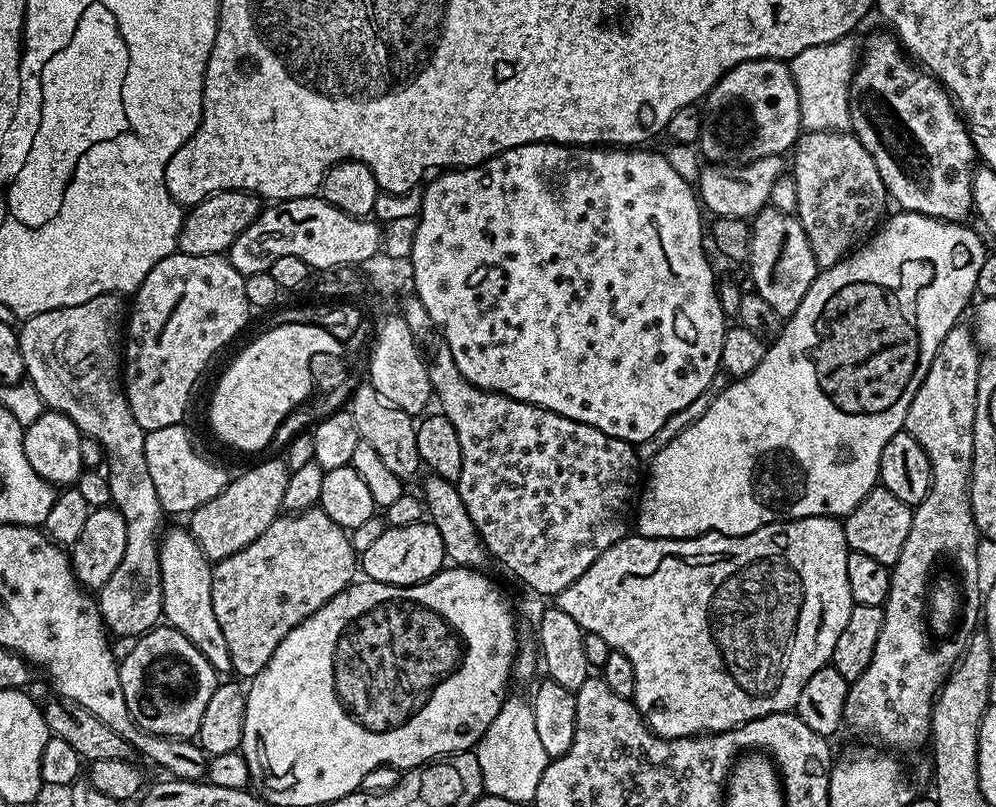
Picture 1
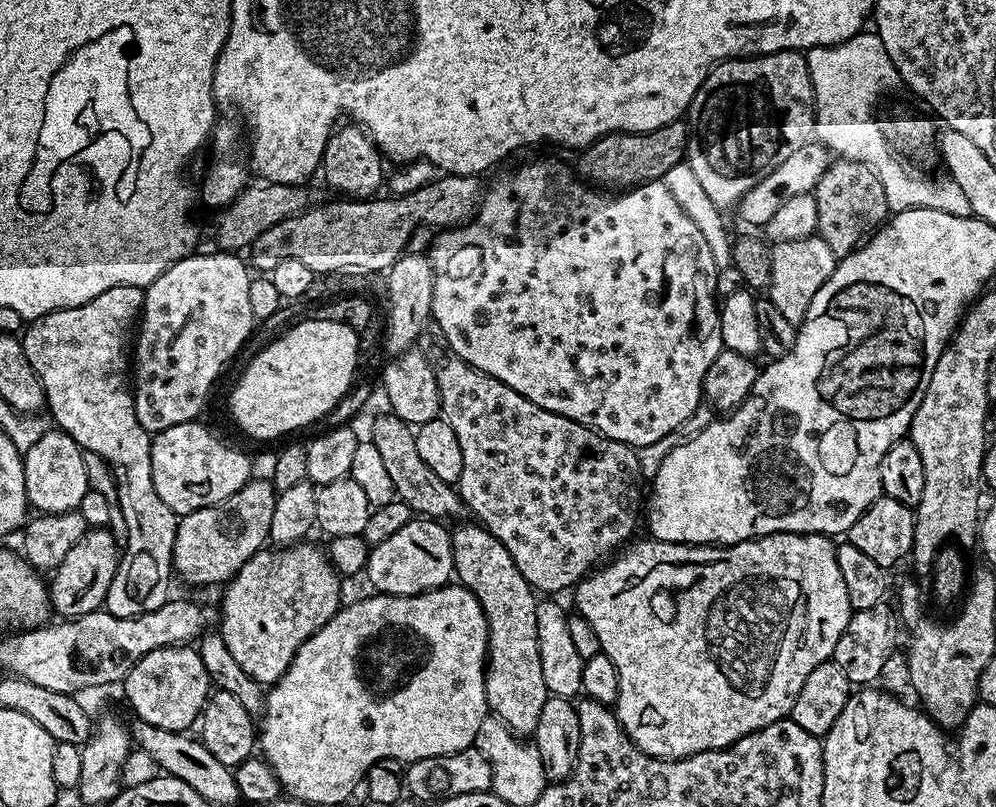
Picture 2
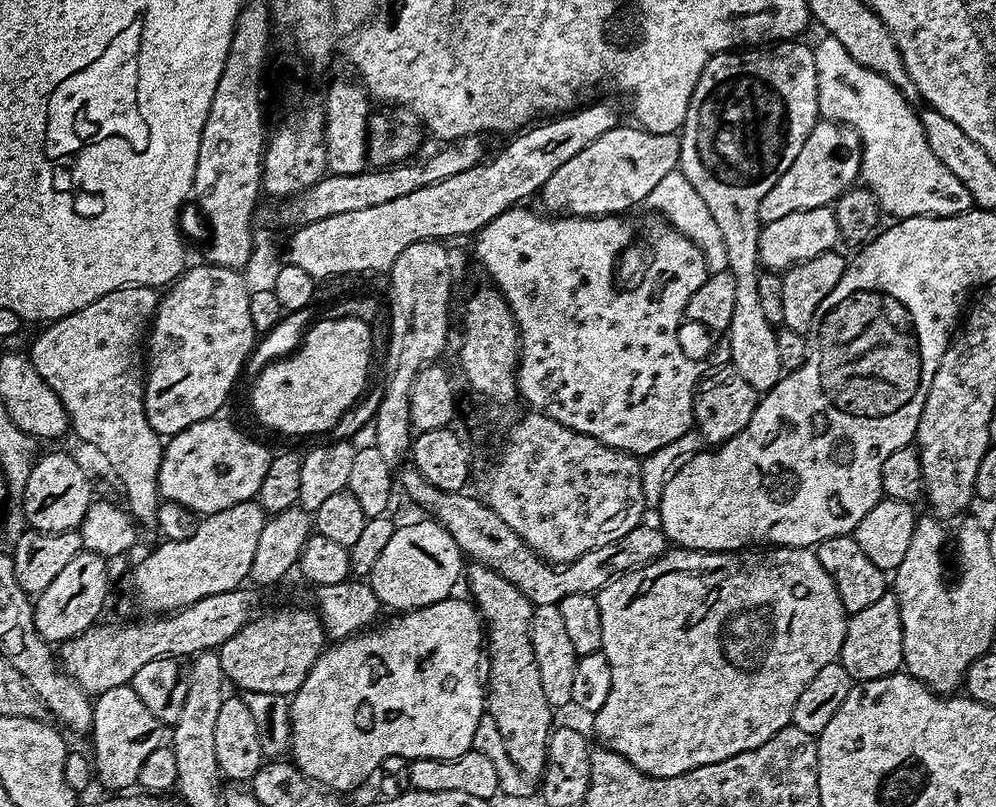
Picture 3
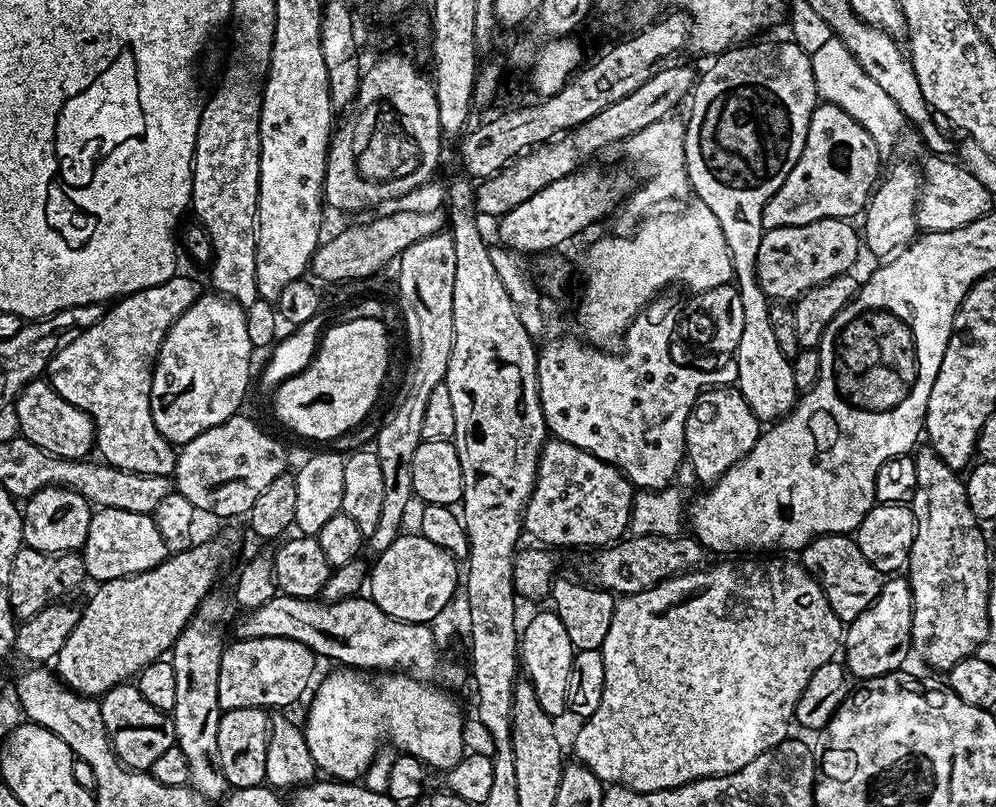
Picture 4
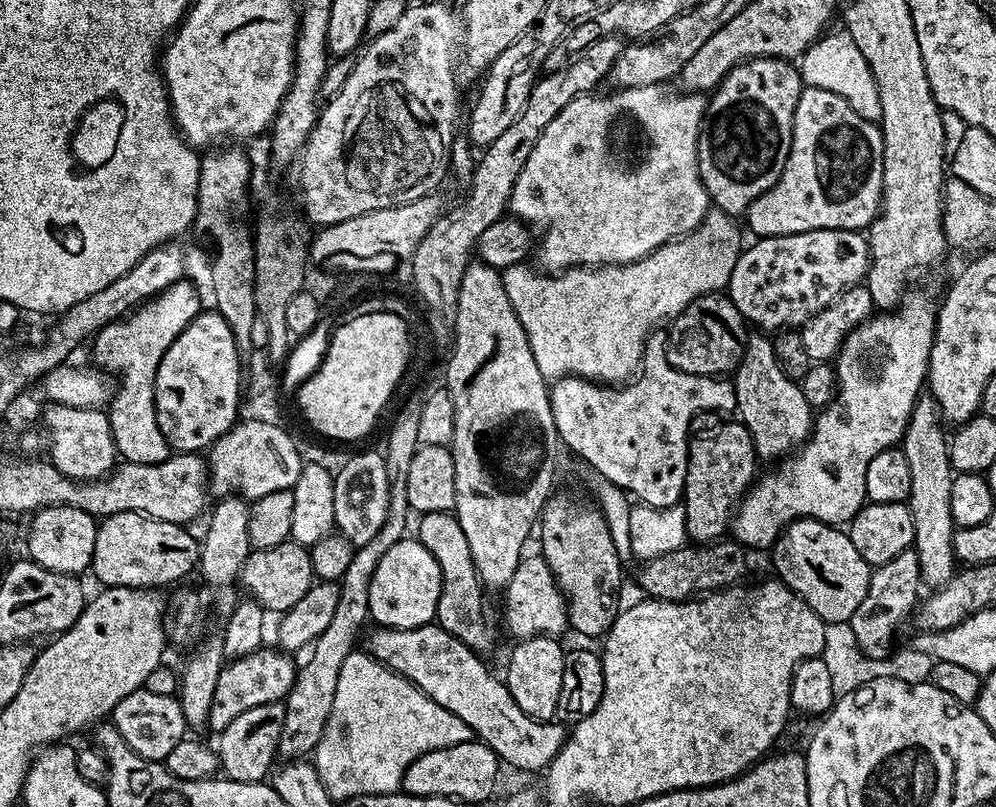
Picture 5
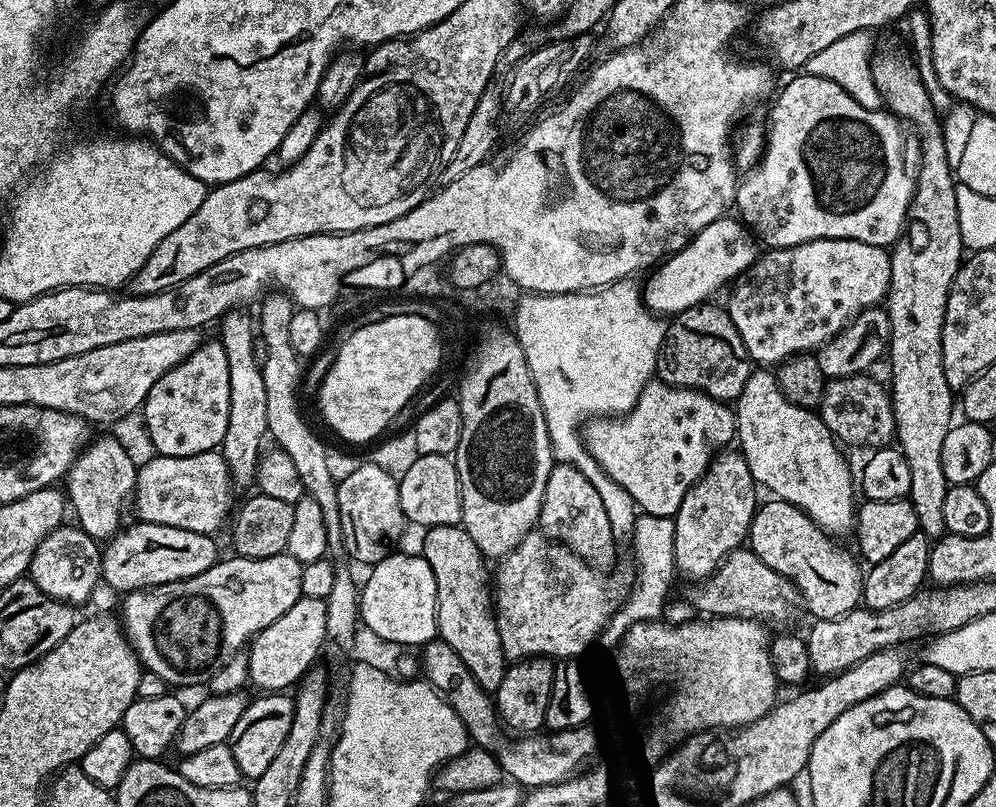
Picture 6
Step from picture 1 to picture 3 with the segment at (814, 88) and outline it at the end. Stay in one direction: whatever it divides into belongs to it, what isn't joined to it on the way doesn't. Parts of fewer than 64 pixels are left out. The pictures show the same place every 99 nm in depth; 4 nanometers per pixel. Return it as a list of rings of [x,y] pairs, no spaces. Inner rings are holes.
[[[824,38],[824,41],[820,45],[816,44],[814,49],[817,62],[817,104],[820,107],[819,115],[826,120],[835,120],[838,124],[848,124],[860,135],[860,176],[862,177],[862,184],[863,187],[868,188],[875,194],[876,200],[880,203],[881,213],[888,215],[889,212],[892,218],[903,218],[906,216],[956,216],[959,212],[969,211],[973,207],[970,190],[966,190],[966,186],[962,186],[962,182],[958,182],[958,178],[954,178],[954,174],[950,174],[950,170],[946,166],[942,166],[942,162],[938,158],[934,158],[934,150],[930,150],[930,146],[926,142],[926,134],[917,109],[912,109],[913,105],[904,97],[904,93],[896,89],[886,78],[882,78],[882,74],[878,74],[874,70],[854,62],[854,58],[850,58],[850,54],[846,54],[842,42]]]

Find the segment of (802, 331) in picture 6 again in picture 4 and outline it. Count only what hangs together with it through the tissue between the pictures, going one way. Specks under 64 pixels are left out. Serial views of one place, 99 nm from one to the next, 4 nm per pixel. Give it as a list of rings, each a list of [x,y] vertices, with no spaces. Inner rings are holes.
[[[822,218],[818,222],[806,222],[806,226],[782,226],[781,228],[769,228],[761,238],[756,255],[756,277],[769,301],[795,302],[804,293],[809,292],[814,286],[824,284],[830,278],[843,276],[848,268],[856,260],[856,255],[862,252],[862,236],[857,225],[848,220],[838,218]]]

